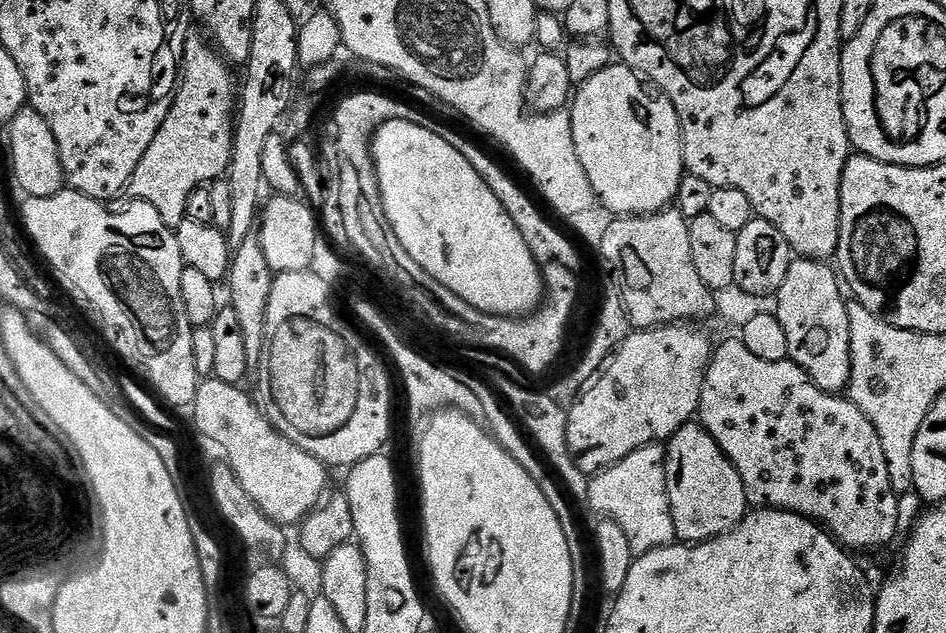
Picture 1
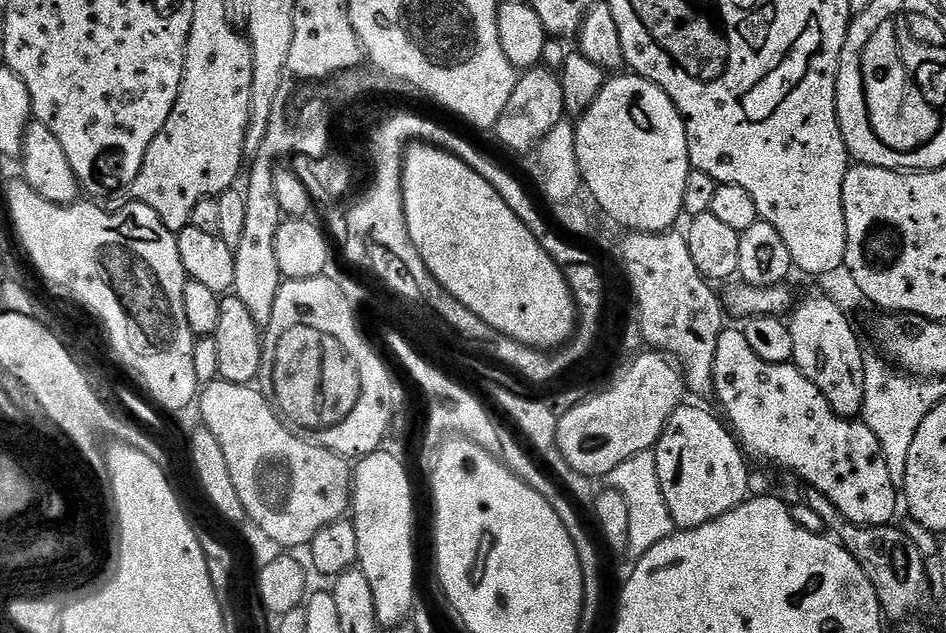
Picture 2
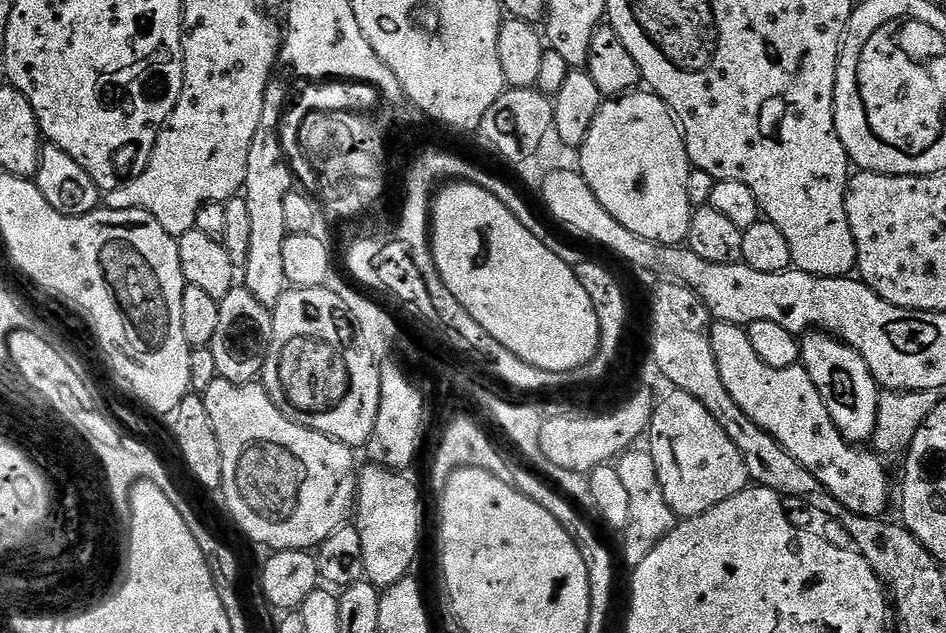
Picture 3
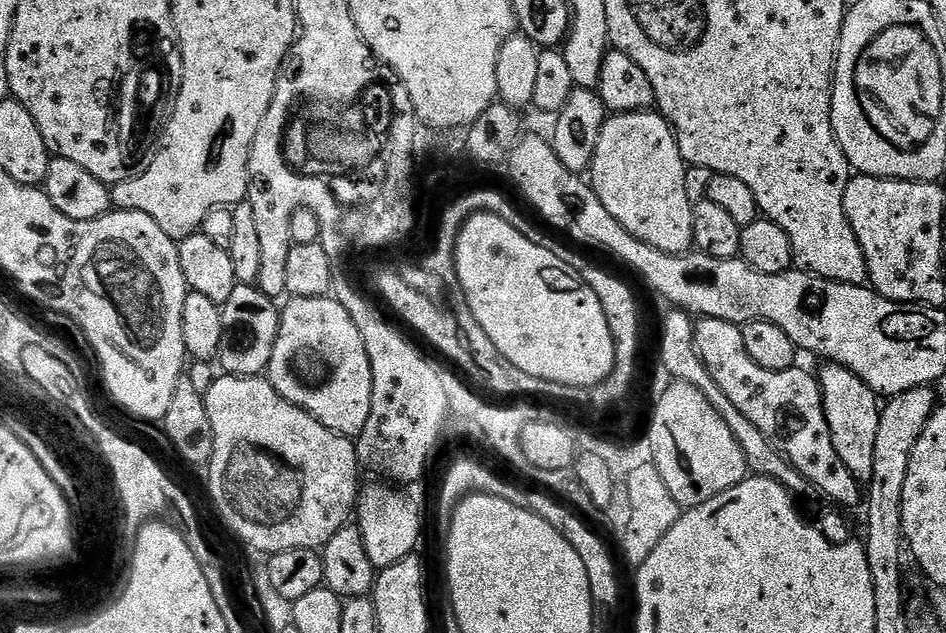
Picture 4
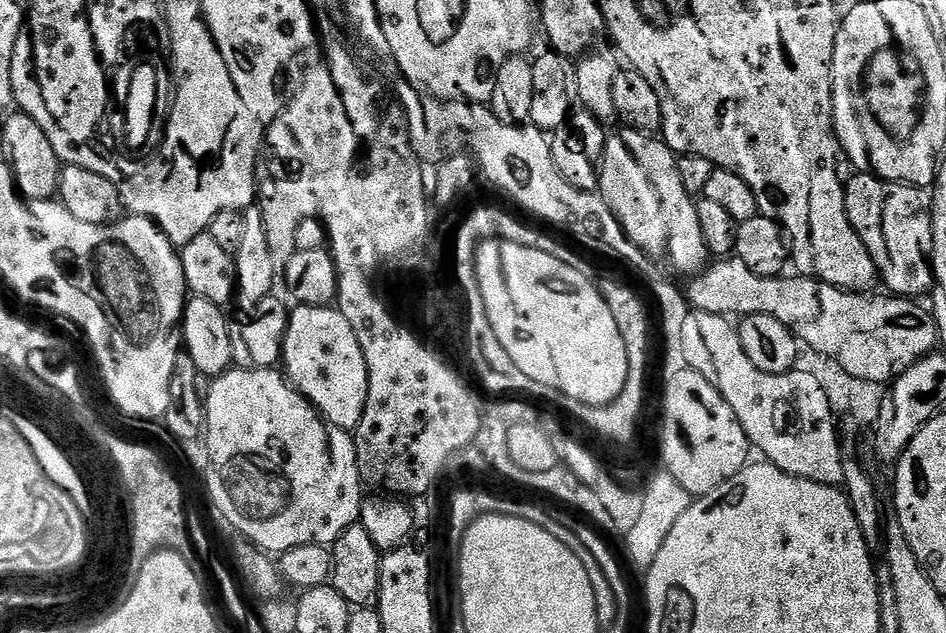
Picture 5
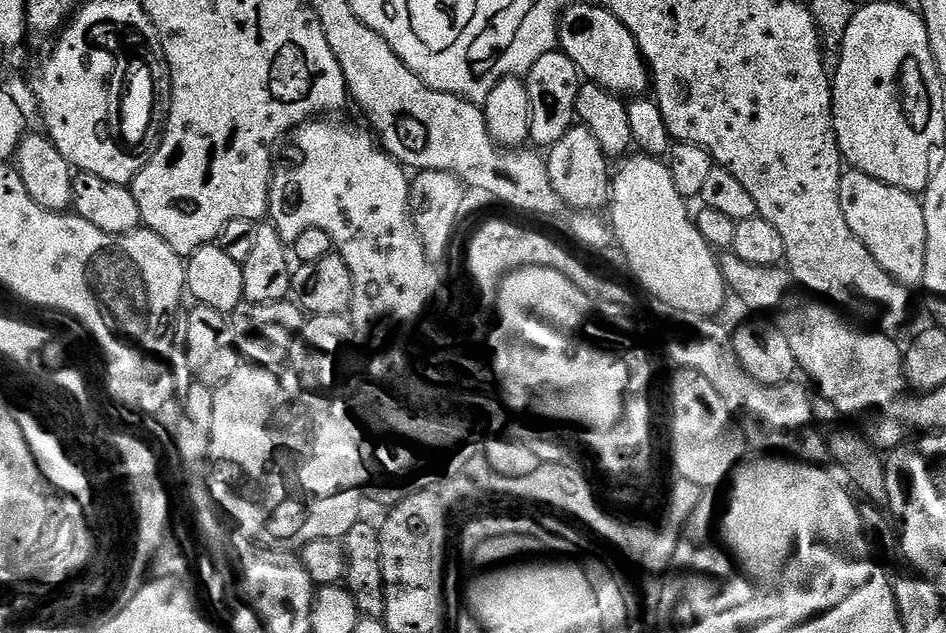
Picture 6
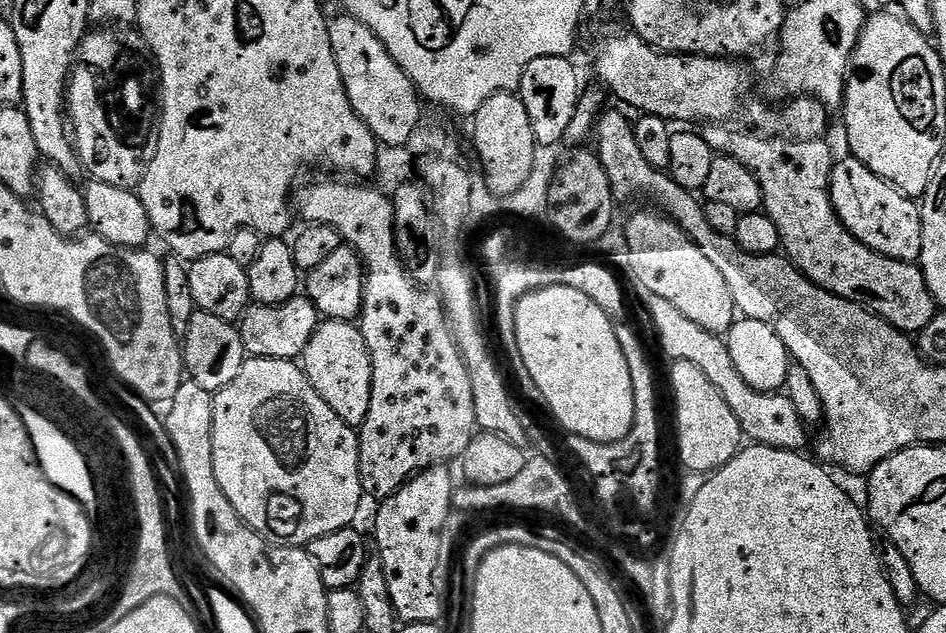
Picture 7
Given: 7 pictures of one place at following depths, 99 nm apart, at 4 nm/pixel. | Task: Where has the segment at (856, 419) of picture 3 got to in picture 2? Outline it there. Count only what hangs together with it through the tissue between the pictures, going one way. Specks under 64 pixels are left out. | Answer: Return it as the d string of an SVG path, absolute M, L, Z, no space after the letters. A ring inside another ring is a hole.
M808 296L791 309L786 323L794 342L791 363L830 402L842 417L856 418L864 411L864 358L866 349L860 345L848 316L828 296Z

